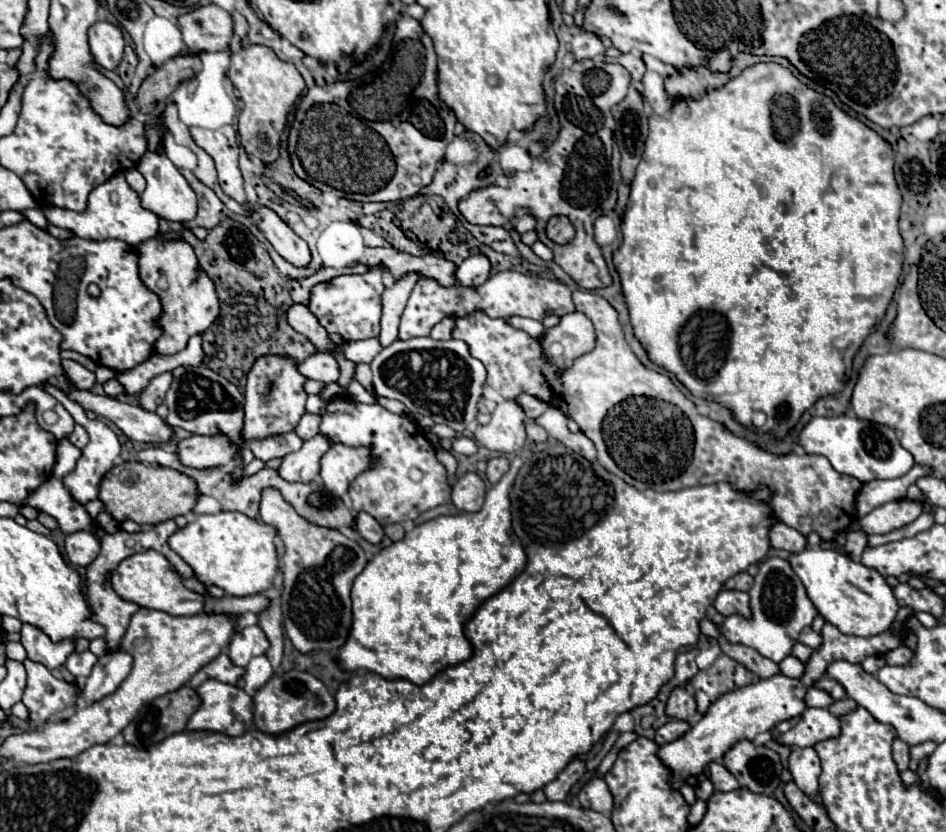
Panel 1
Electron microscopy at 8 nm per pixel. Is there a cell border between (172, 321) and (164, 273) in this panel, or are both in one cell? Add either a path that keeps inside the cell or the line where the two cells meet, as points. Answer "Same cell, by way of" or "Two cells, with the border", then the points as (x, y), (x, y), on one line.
Same cell, by way of (174, 288)

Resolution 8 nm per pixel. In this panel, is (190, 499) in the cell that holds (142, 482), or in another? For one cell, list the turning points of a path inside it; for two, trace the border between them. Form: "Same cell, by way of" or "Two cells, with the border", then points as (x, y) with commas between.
Same cell, by way of (171, 496)

